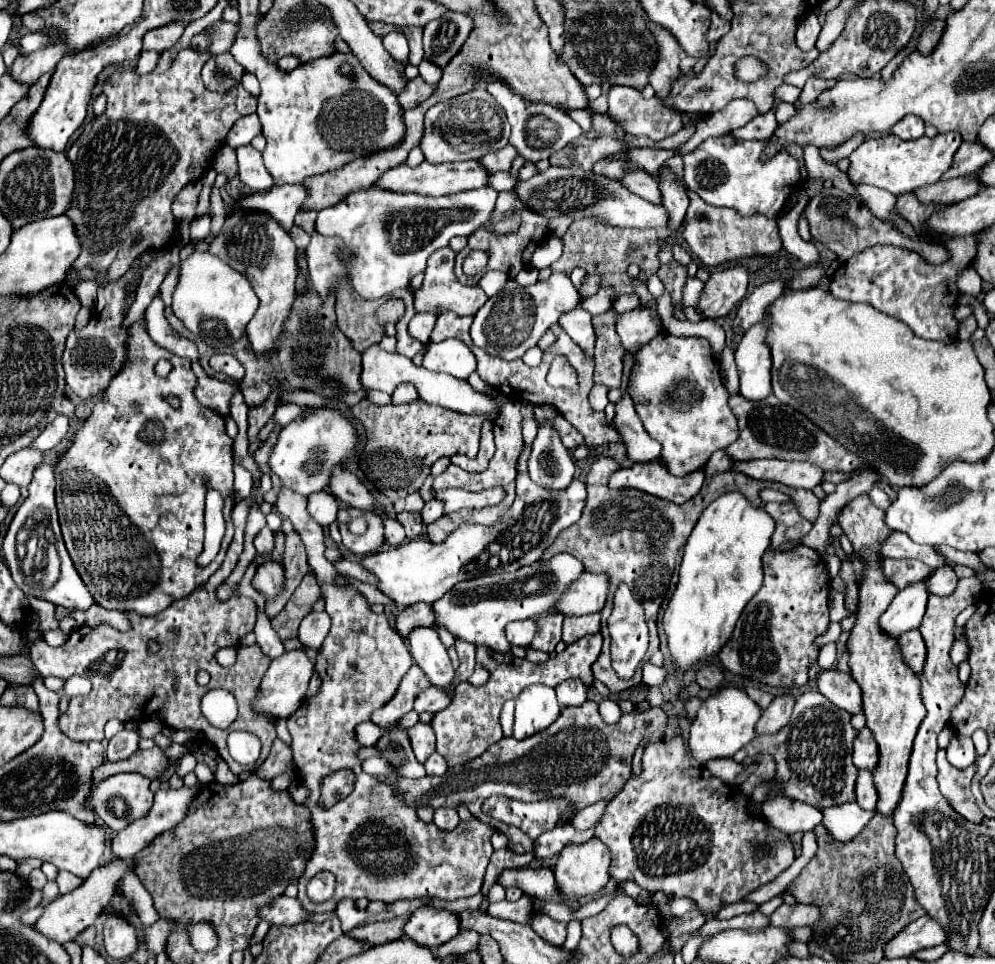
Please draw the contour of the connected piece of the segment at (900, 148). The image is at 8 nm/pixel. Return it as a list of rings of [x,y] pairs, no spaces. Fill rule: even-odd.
[[[893,133],[881,139],[867,139],[849,155],[851,165],[847,169],[847,177],[851,183],[873,185],[891,191],[893,195],[911,193],[917,187],[931,185],[941,179],[941,175],[951,167],[961,141],[959,133],[939,133],[935,139],[919,137],[915,141],[903,141]]]

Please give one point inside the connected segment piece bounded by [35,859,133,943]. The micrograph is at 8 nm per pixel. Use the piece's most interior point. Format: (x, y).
(69, 914)

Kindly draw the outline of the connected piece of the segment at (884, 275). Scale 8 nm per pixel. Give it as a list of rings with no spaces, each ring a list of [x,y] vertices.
[[[977,235],[969,237],[949,237],[945,247],[951,251],[951,259],[941,265],[931,265],[919,253],[893,247],[893,245],[875,245],[855,253],[847,259],[831,279],[831,293],[847,301],[863,301],[873,305],[877,311],[887,313],[903,321],[917,337],[955,343],[957,341],[957,321],[953,311],[957,307],[959,289],[955,285],[957,275],[971,265],[977,251]]]

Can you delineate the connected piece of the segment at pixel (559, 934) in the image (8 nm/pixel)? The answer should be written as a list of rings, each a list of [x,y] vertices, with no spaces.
[[[535,915],[531,919],[531,929],[539,933],[551,945],[563,945],[567,937],[567,923],[553,921],[549,915]]]

